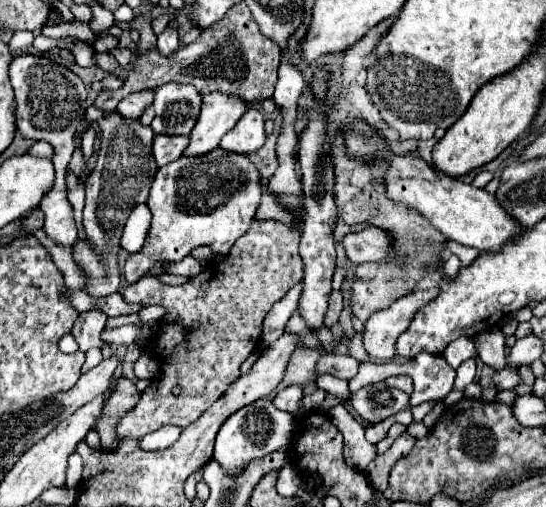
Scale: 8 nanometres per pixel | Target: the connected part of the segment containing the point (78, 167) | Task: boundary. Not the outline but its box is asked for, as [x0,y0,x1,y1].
[70,149,86,177]

